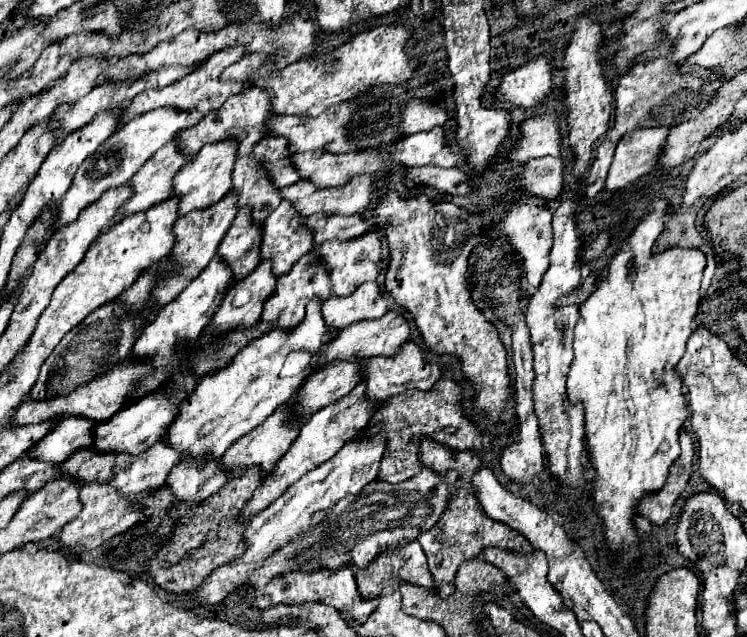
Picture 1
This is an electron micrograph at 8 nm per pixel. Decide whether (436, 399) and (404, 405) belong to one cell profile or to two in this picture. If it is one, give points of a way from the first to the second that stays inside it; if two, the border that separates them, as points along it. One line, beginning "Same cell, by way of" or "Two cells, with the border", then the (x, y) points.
Same cell, by way of (421, 402)

